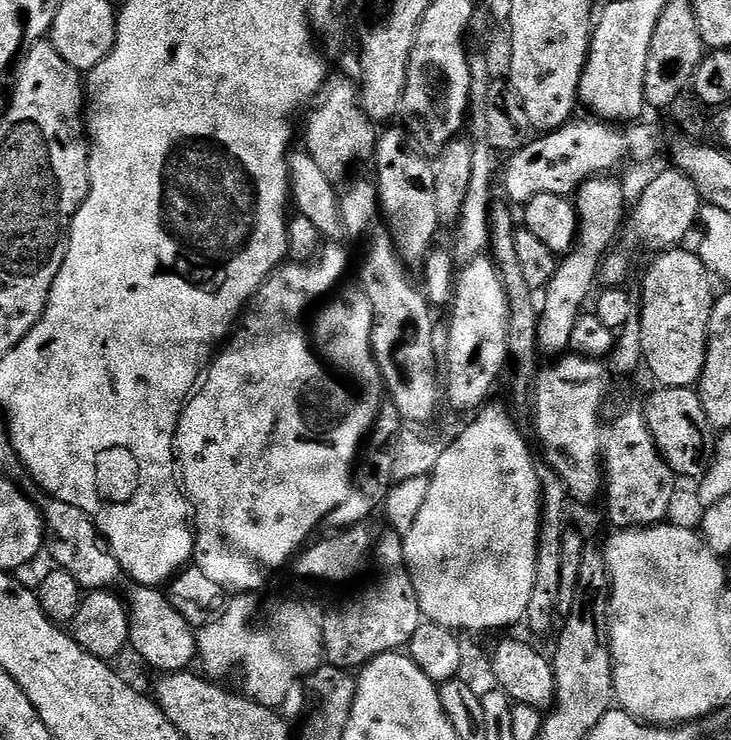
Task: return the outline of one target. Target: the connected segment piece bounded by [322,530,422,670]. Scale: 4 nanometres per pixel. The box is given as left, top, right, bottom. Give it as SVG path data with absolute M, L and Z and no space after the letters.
M391 530L385 532L385 536L381 535L374 545L374 556L384 567L384 577L365 592L358 593L353 600L346 601L341 608L326 613L324 620L322 616L324 654L333 668L359 670L376 656L403 649L410 638L414 638L414 630L418 630L422 622L418 594L404 567L402 536Z

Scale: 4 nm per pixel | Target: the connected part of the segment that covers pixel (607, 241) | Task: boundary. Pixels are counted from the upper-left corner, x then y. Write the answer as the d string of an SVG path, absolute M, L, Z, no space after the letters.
M597 174L592 179L587 180L583 186L574 194L574 203L576 206L576 216L578 219L578 231L576 234L576 243L572 245L572 251L567 253L557 263L554 278L550 278L548 287L544 290L546 296L546 306L540 311L538 318L538 346L541 353L546 357L559 358L572 348L571 335L573 333L574 324L578 321L584 303L593 295L592 287L597 287L598 277L600 274L600 265L604 263L605 256L608 255L612 244L616 240L616 235L622 232L622 225L626 220L626 208L624 212L624 188L618 181L612 180L611 175Z

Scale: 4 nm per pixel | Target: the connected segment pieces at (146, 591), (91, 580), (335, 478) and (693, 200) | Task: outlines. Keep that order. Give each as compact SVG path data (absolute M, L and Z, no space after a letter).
M135 585L127 597L129 609L129 645L132 650L157 673L182 672L193 667L197 659L196 632L171 605L167 595L158 588L149 585Z
M51 498L45 499L45 504L42 504L42 515L44 517L44 552L46 556L49 556L50 559L53 560L55 567L59 569L59 571L65 572L66 574L70 574L74 578L74 582L78 582L80 584L81 589L84 590L112 590L117 586L116 583L119 582L120 576L122 577L122 569L120 563L118 562L118 558L114 558L114 554L112 553L111 548L108 547L105 539L100 534L99 528L96 526L95 519L93 517L88 516L86 514L86 510L78 510L78 506L70 506L66 502L62 502L61 500L54 500Z
M336 242L325 243L318 255L307 262L285 262L273 270L264 279L261 288L252 295L238 327L228 337L222 350L215 353L202 377L202 383L189 396L180 415L176 427L178 476L182 481L182 491L194 513L194 564L202 570L202 574L206 574L206 578L218 582L225 593L255 593L255 588L262 587L271 578L272 572L278 571L284 563L287 565L309 543L313 535L311 532L319 524L323 525L331 512L342 506L348 496L353 495L354 469L357 467L362 445L371 433L376 414L380 411L385 387L380 367L376 365L376 356L372 352L372 307L364 291L344 284L347 272L348 256Z
M668 166L665 172L660 172L644 188L636 209L631 209L630 219L626 224L626 232L629 232L642 247L656 248L652 250L667 250L685 243L688 231L697 227L702 201L694 182L686 178L674 166Z

